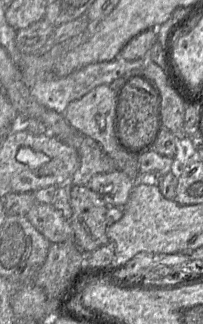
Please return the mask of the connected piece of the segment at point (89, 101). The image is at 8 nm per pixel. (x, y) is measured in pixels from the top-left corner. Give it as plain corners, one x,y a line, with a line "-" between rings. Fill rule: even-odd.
102,84
69,103
63,114
76,131
98,142
118,169
120,159
128,154
120,151
114,141
112,122
115,106
115,88

